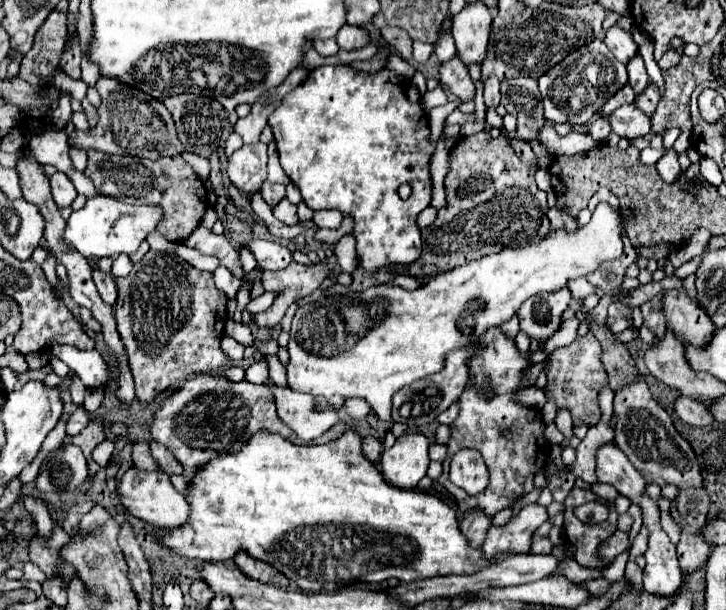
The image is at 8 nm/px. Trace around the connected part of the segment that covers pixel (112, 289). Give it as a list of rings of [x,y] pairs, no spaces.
[[[97,268],[93,270],[93,282],[99,290],[99,296],[103,298],[103,302],[107,302],[109,306],[115,306],[115,300],[117,300],[117,284],[115,284],[115,278],[109,276],[109,274],[103,274],[99,272]]]

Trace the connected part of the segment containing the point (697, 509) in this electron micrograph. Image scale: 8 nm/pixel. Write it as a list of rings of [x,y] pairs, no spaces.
[[[703,486],[679,488],[675,500],[671,500],[671,518],[681,526],[681,540],[677,544],[677,558],[681,570],[691,574],[697,566],[705,564],[709,556],[709,544],[703,540],[703,526],[707,520],[709,496]]]

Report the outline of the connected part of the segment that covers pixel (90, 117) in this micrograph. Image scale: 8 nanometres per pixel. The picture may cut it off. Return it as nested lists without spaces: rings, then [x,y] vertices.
[[[83,98],[83,100],[81,100],[81,106],[83,106],[83,112],[85,112],[85,116],[87,116],[89,130],[91,130],[91,128],[95,128],[95,126],[97,126],[97,108],[95,108],[95,106],[91,106],[91,102],[89,102],[87,98]]]

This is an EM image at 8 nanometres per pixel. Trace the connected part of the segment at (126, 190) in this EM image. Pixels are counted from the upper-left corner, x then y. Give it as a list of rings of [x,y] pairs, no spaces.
[[[99,150],[87,152],[89,162],[85,174],[93,180],[95,188],[101,194],[117,198],[127,204],[147,204],[163,208],[163,218],[159,222],[159,232],[171,242],[185,242],[189,234],[199,226],[205,210],[207,210],[207,190],[203,180],[193,172],[193,168],[181,158],[159,158],[159,160],[143,160],[131,156],[107,156]]]

